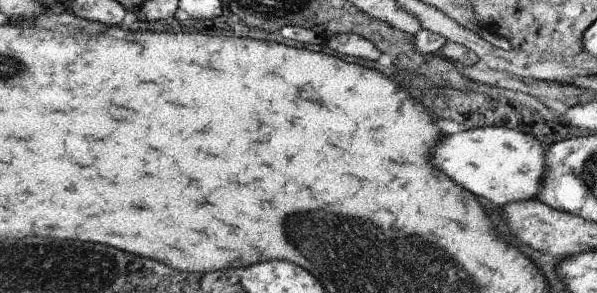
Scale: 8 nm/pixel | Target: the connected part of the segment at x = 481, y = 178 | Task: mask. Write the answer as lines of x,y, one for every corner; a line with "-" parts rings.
483,126
458,134
445,134
435,147
435,167
443,169
457,185
467,191
489,199
495,205
506,206
521,200
539,200
544,173
547,147
535,137
505,129
505,127

